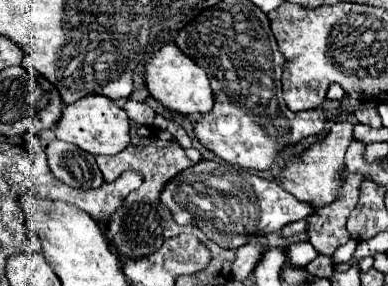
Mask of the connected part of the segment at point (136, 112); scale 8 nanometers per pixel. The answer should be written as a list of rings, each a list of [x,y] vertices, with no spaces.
[[[125,101],[123,109],[127,109],[127,115],[139,123],[139,125],[153,125],[155,121],[155,111],[147,103],[137,103],[137,101]]]

